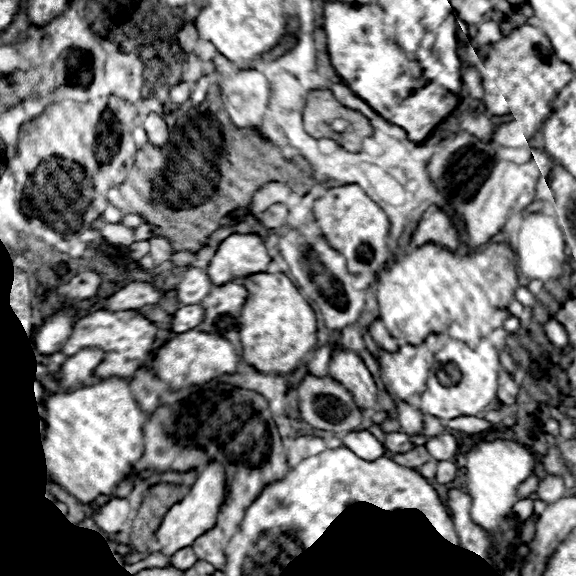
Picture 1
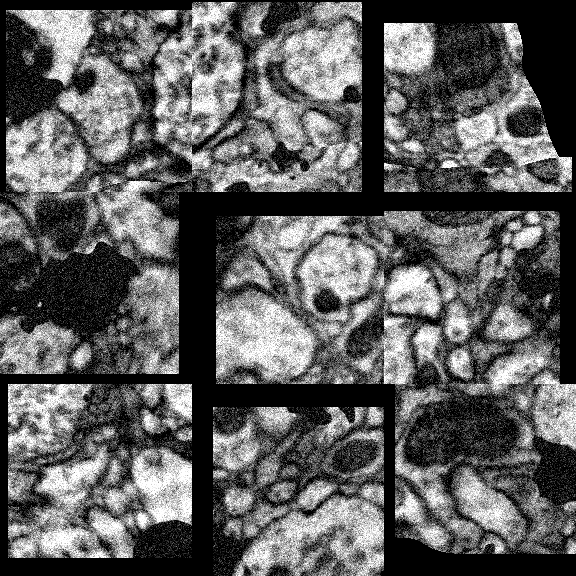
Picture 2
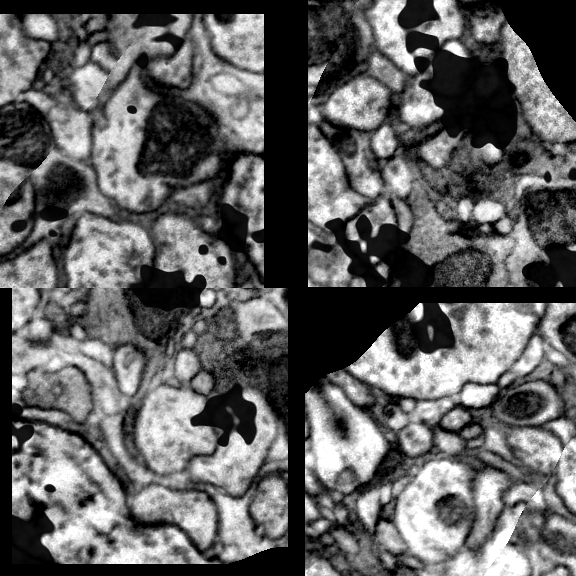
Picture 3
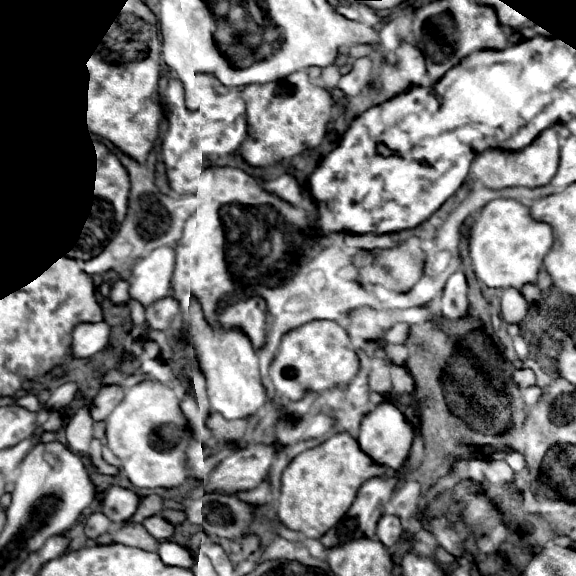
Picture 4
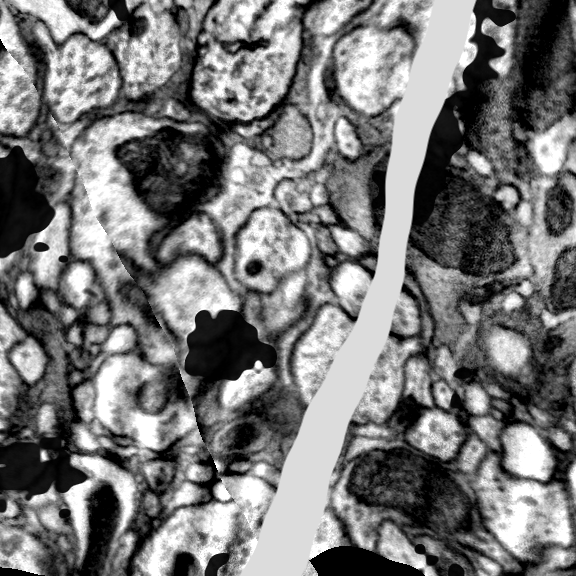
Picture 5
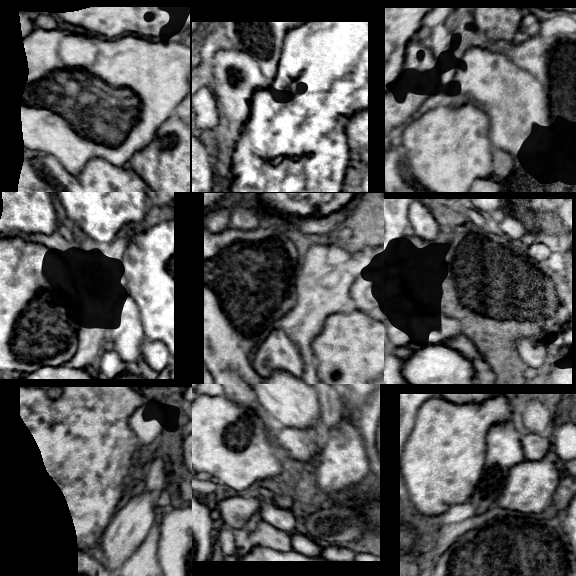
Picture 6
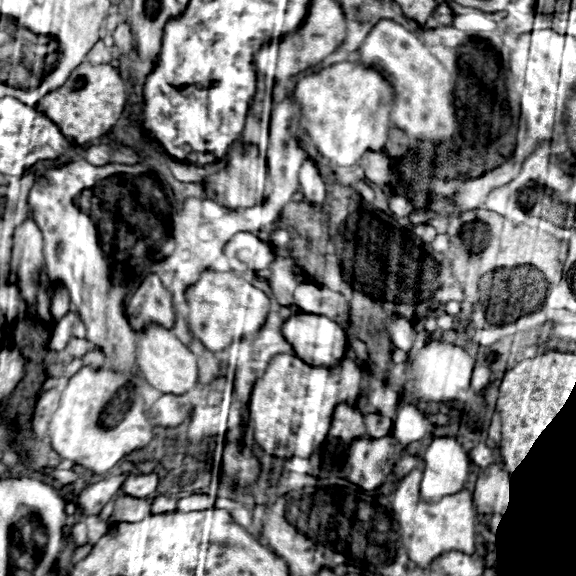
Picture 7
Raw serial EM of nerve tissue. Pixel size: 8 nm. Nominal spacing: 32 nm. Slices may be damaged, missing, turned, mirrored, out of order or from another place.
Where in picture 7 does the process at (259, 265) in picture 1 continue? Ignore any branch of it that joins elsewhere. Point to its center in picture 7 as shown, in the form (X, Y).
(320, 342)

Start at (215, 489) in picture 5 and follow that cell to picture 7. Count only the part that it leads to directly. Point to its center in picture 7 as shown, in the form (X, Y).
(160, 504)

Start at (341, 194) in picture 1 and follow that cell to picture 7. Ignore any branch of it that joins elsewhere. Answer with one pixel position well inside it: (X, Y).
(223, 307)

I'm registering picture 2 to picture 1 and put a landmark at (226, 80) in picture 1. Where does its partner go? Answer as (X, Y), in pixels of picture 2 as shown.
(341, 120)

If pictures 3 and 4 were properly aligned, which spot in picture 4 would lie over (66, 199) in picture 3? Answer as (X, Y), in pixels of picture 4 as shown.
(156, 207)

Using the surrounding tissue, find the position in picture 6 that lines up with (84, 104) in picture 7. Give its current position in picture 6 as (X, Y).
(179, 165)

